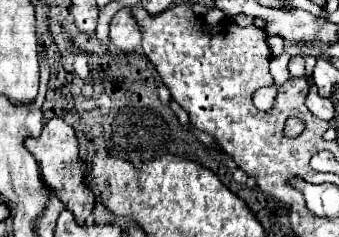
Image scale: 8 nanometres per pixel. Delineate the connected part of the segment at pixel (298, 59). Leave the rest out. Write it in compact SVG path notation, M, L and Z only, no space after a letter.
M294 56L294 58L290 58L290 66L288 66L288 70L290 70L290 76L296 76L296 78L306 76L306 70L304 70L304 58L302 58L302 56Z

